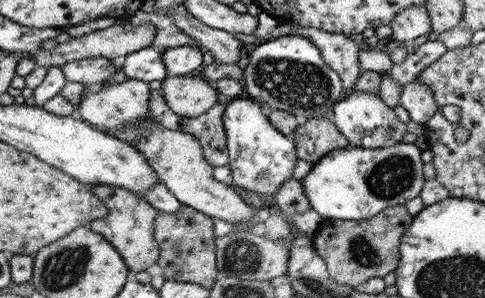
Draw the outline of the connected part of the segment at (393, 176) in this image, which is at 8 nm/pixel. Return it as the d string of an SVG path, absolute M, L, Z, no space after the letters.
M399 142L384 148L360 148L348 143L345 147L332 149L322 155L299 182L311 209L324 220L369 219L383 208L403 206L406 201L418 195L425 181L422 176L424 163L419 156L421 152L415 143Z

